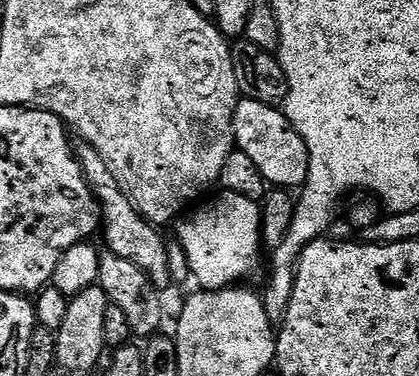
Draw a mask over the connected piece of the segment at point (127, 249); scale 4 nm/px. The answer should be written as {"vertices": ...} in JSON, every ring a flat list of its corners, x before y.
{"vertices":[[87,145,81,148,78,151,80,167,88,178,92,194,100,204,102,235,104,231,104,239,108,242,107,250,118,257,126,257,126,261,134,261,134,265,147,273,157,289,164,289,168,283,168,247,164,244,163,237,156,232,159,230,136,212,130,197,120,189,114,173,108,168,106,161,102,161,100,154]]}

